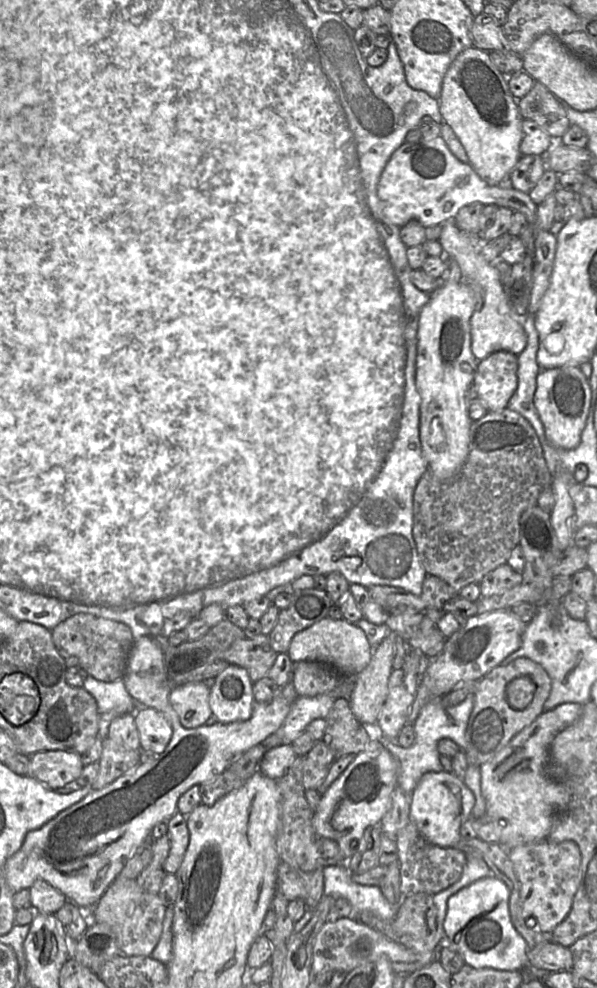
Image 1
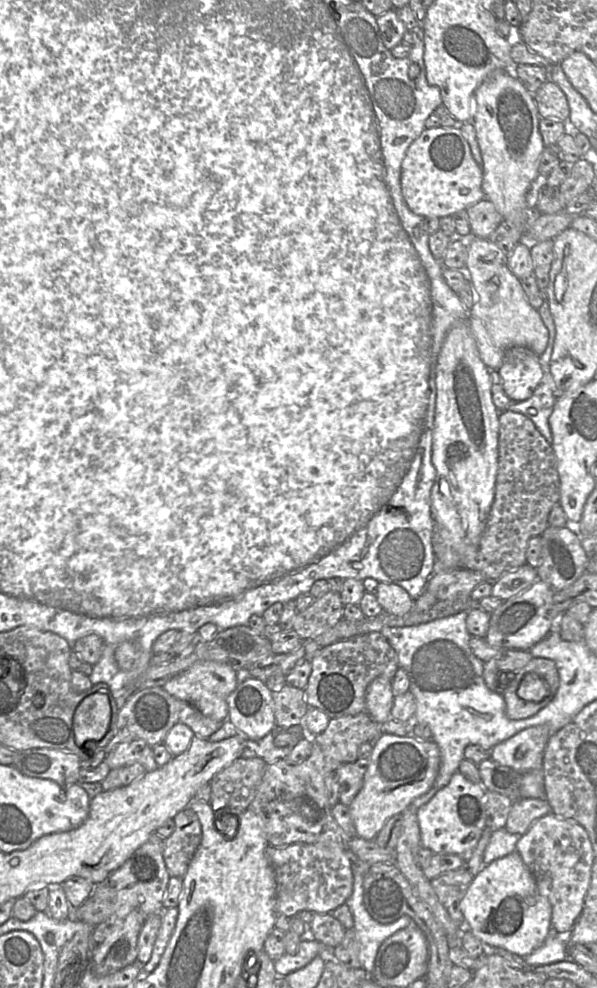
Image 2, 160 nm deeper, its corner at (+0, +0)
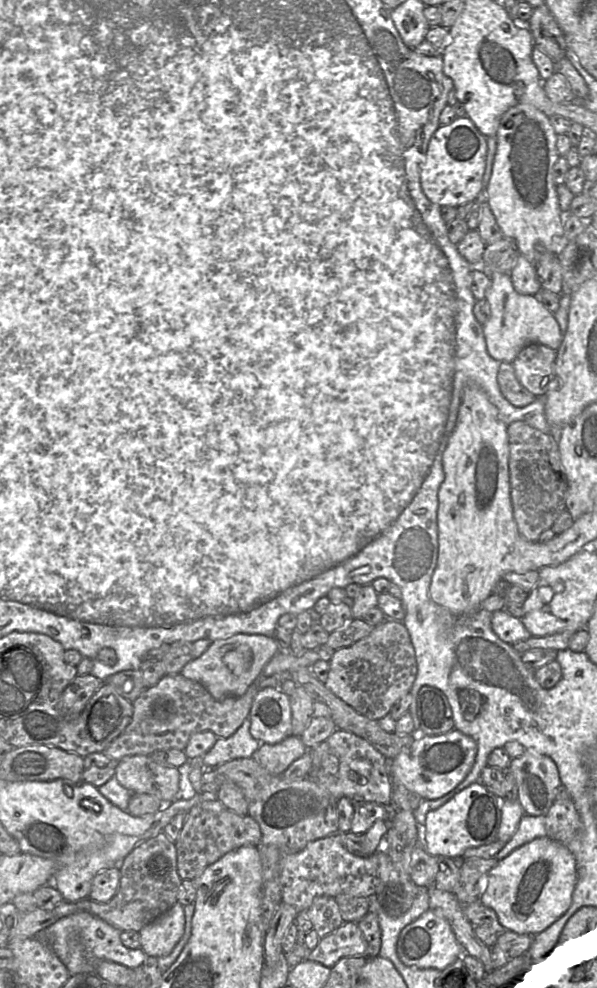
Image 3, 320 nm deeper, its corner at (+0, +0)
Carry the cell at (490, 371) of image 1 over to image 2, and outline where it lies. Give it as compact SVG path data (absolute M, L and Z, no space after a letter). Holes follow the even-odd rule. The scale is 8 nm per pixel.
M511 347L496 371L507 396L514 402L525 401L539 385L543 370L539 355L528 347Z

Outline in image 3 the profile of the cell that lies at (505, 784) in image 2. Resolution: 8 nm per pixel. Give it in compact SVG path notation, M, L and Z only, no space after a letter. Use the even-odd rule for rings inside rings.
M526 751L521 757L512 759L507 773L516 784L517 800L525 815L546 816L561 789L561 780L556 763L546 755Z

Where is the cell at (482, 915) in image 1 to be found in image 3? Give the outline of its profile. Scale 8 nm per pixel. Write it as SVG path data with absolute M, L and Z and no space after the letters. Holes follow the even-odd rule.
M543 837L520 847L492 868L488 877L482 877L479 887L483 895L479 900L484 906L495 911L500 924L506 931L518 935L535 936L548 929L568 911L573 902L577 883L578 873L574 855L563 843Z

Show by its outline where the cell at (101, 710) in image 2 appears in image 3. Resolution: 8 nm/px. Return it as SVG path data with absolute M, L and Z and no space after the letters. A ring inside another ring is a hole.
M101 697L94 704L88 717L87 725L92 739L105 739L117 726L120 715L120 706L114 697Z

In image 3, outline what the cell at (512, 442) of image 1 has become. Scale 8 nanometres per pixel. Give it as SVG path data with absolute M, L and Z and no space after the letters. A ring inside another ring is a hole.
M517 421L507 426L509 440L509 476L513 516L522 537L530 542L539 541L540 535L551 529L556 519L566 510L567 483L563 472L556 439L547 433Z

